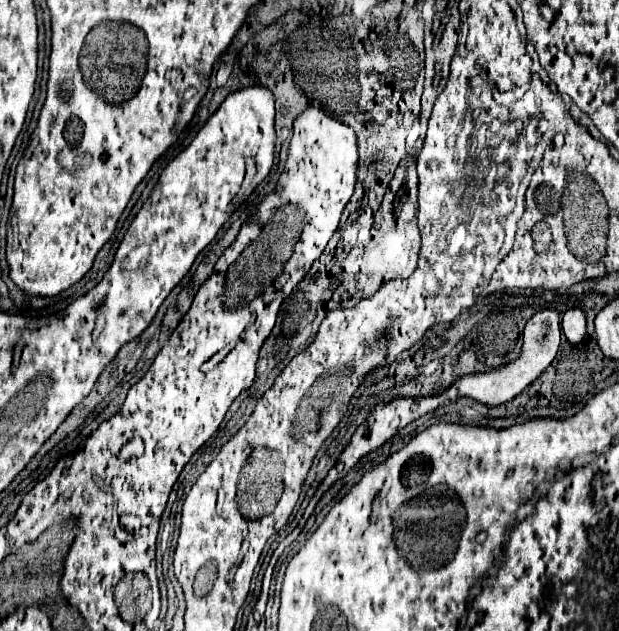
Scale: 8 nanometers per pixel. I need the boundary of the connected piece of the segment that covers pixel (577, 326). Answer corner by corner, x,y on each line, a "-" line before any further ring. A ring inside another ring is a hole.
571,308
565,312
563,332
567,332
567,340
571,340
571,344
581,342
581,338
585,336
585,324
587,324
587,316
581,308

